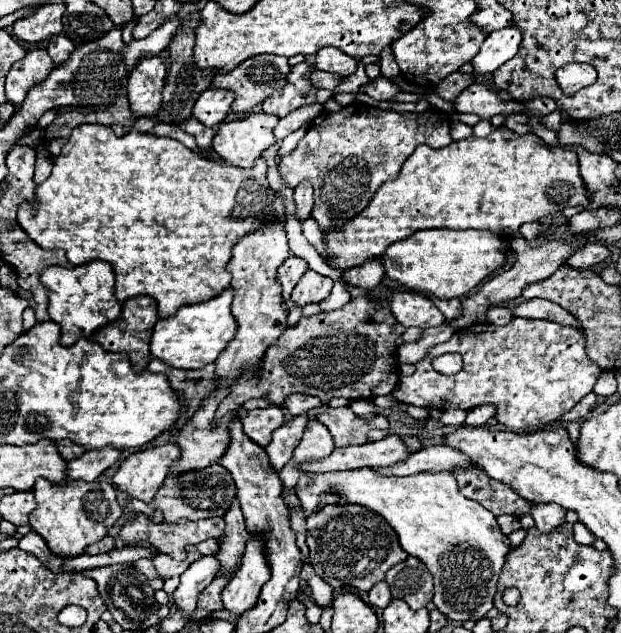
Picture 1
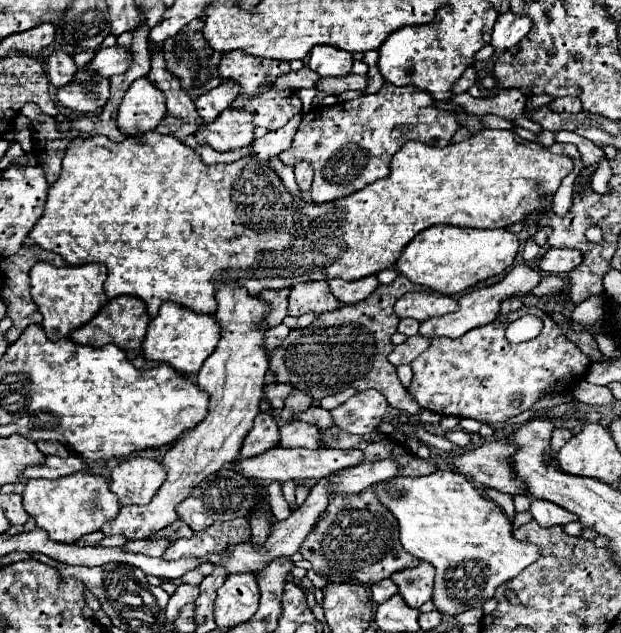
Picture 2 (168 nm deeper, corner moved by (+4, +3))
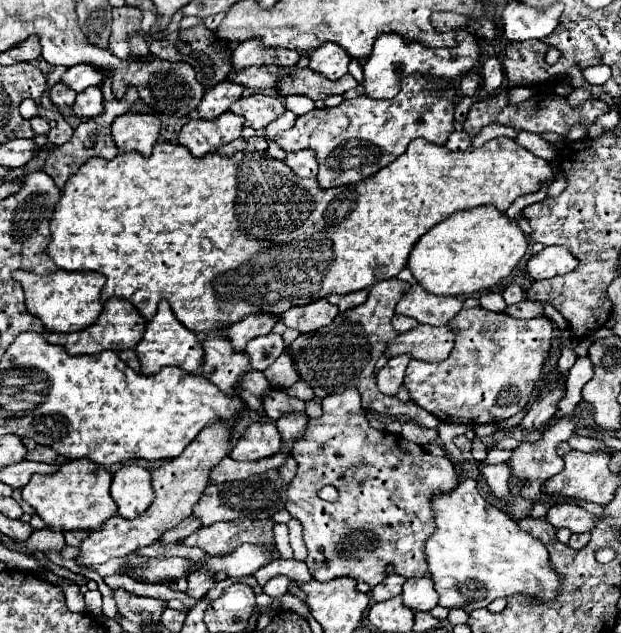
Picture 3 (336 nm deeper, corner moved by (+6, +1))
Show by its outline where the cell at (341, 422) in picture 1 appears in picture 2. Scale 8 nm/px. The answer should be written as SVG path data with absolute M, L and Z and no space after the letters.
M311 406L307 412L301 412L295 418L303 420L303 422L315 424L315 426L319 426L319 430L331 430L331 428L335 428L331 412L325 410L325 408L321 408L321 406Z

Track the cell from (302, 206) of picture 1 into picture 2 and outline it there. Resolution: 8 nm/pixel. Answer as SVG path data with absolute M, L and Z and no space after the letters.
M299 162L295 164L295 178L297 178L297 184L303 192L307 192L311 188L311 180L313 180L313 168L307 164L307 162Z

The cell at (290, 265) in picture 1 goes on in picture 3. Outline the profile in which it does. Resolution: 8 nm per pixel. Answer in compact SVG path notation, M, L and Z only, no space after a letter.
M251 314L251 316L245 316L241 322L225 328L225 338L233 344L233 350L243 350L249 340L269 334L275 322L277 322L275 316Z

